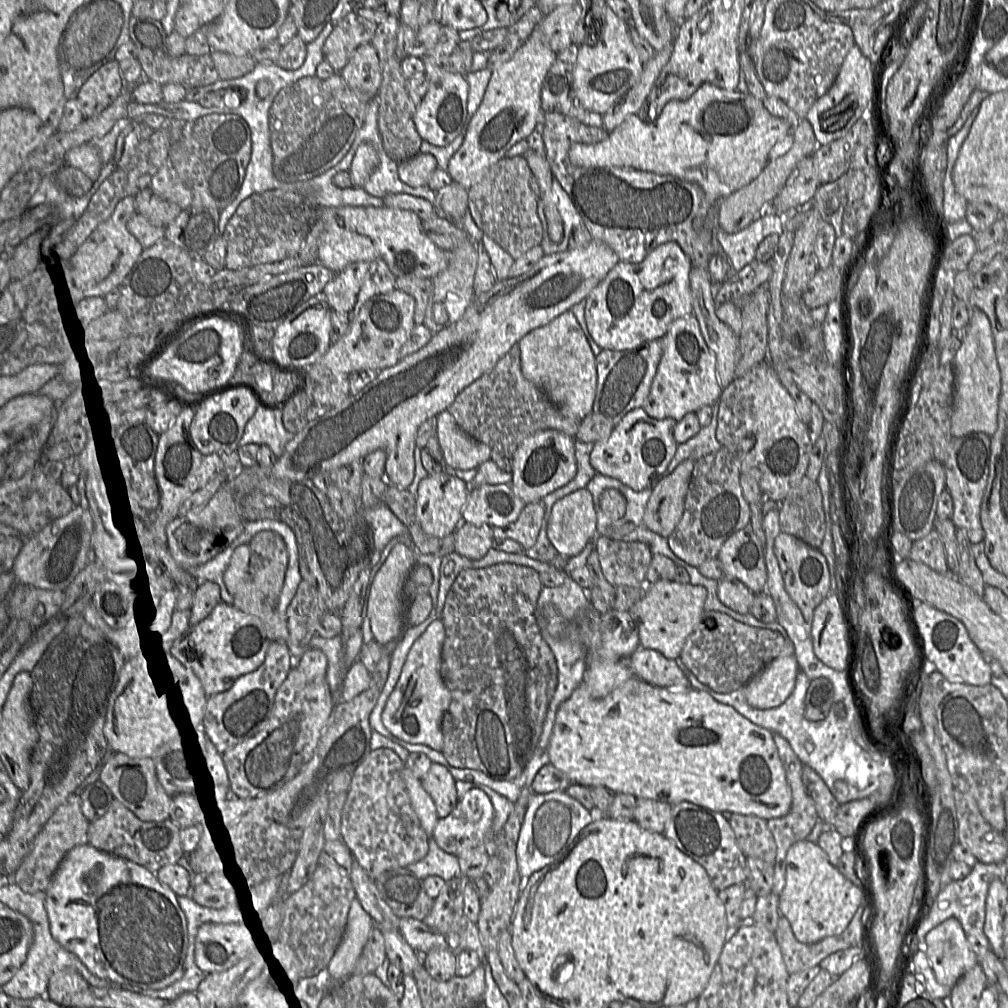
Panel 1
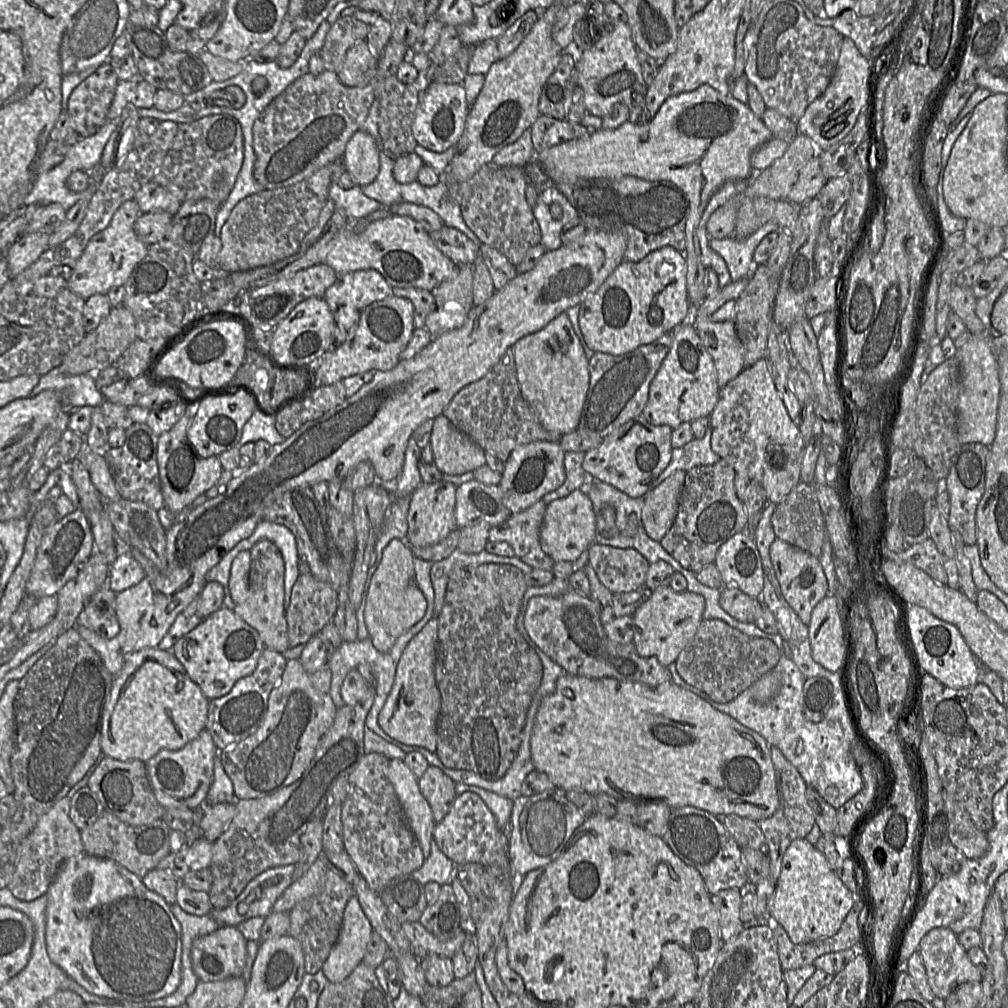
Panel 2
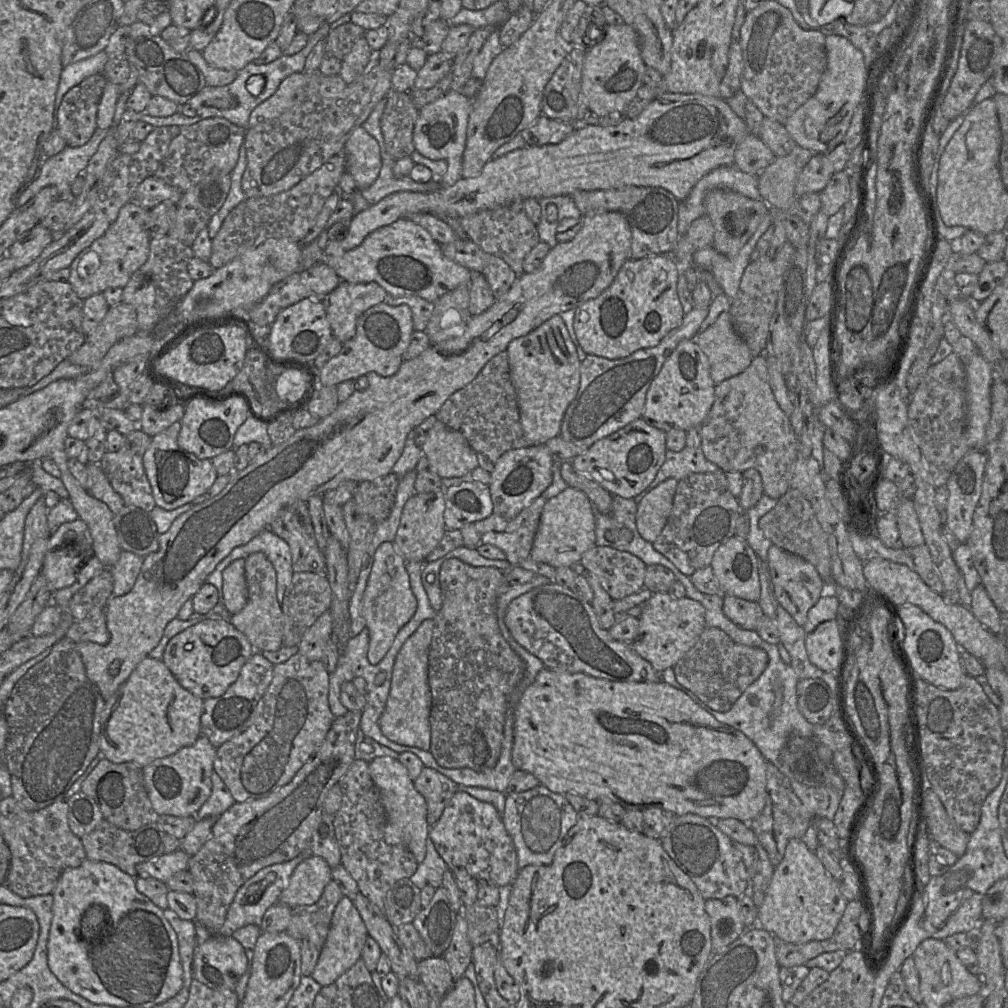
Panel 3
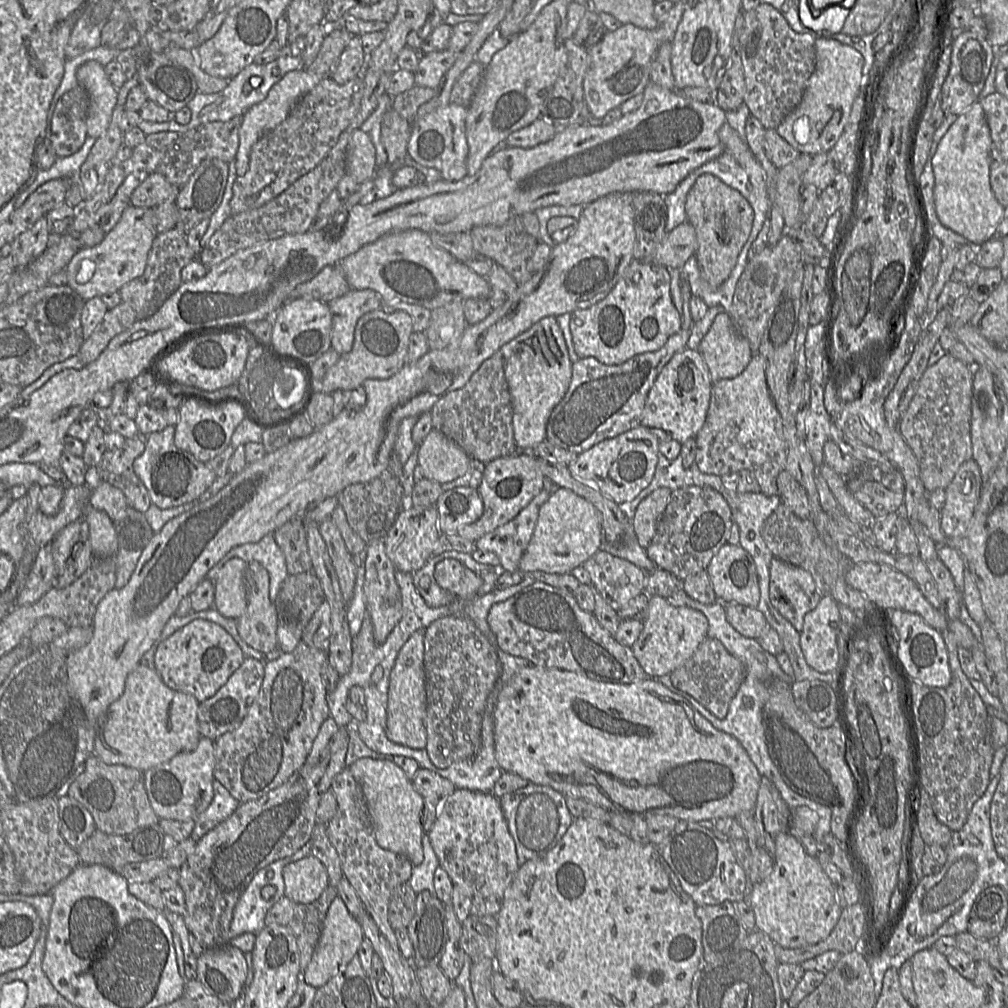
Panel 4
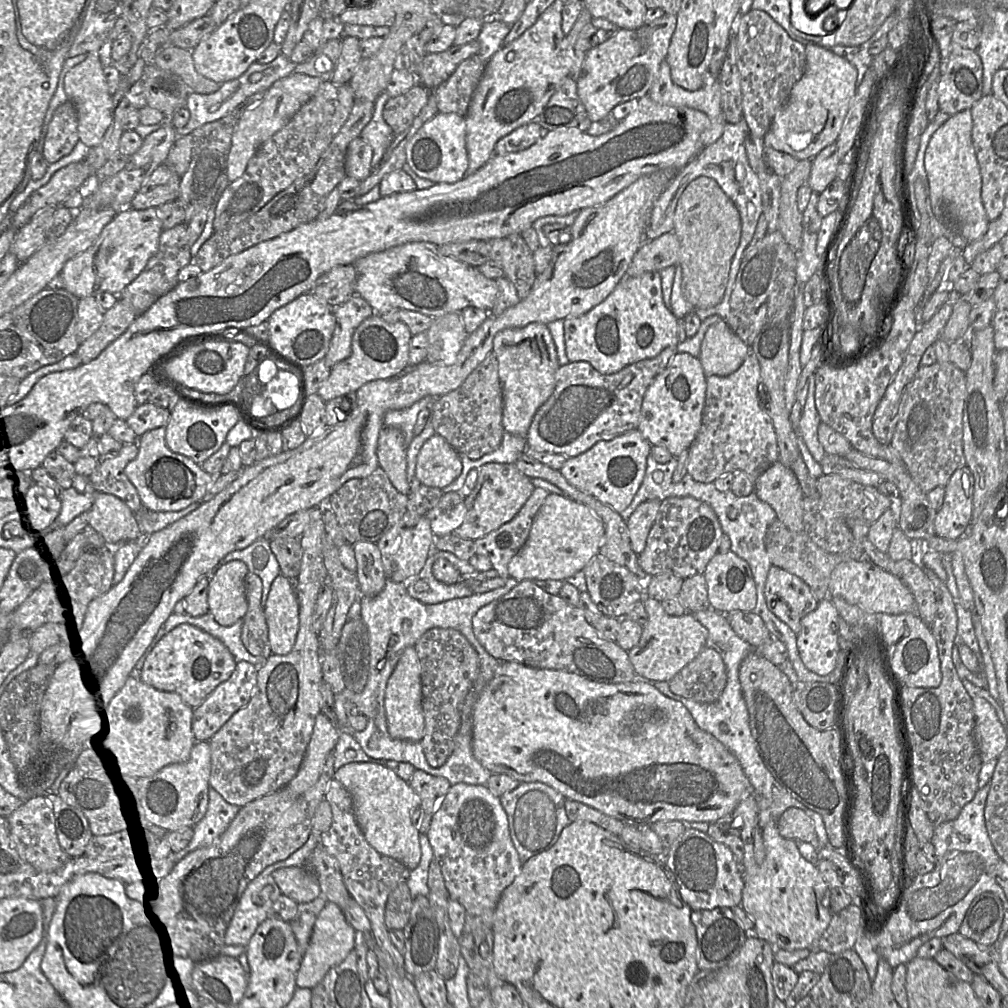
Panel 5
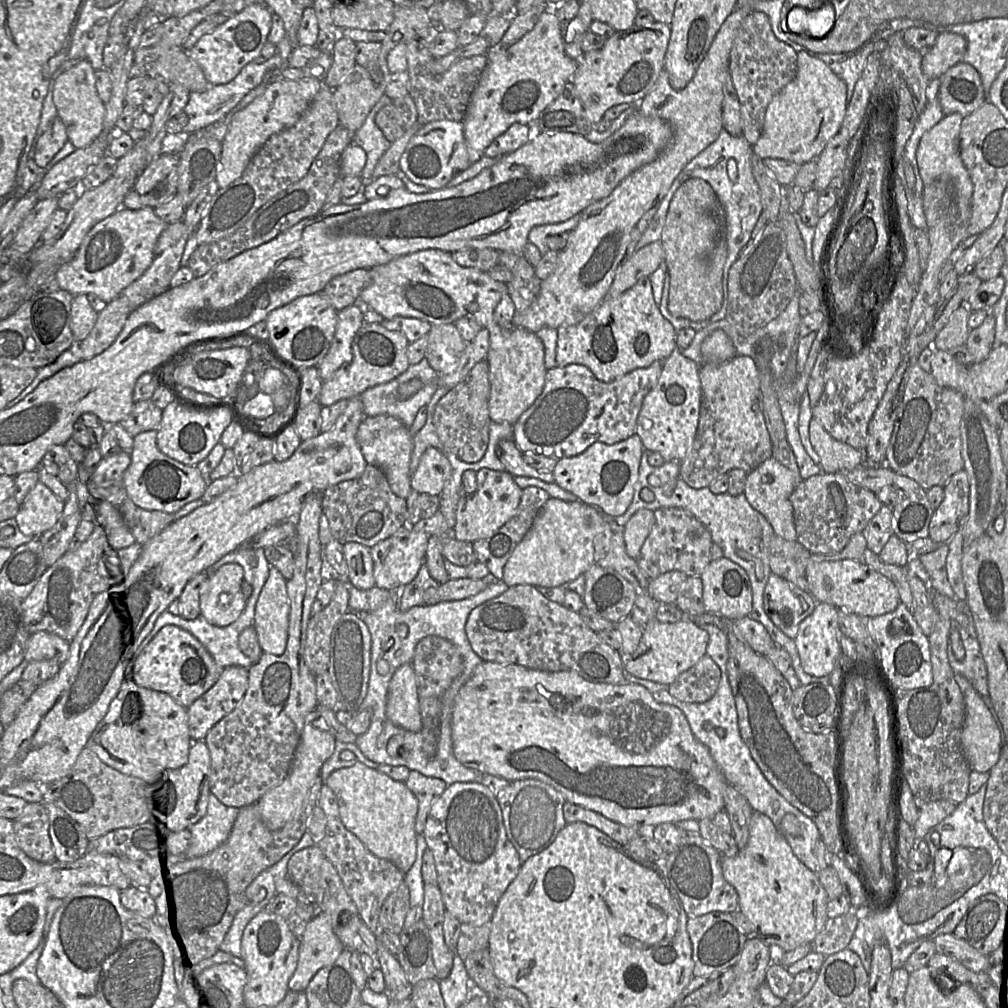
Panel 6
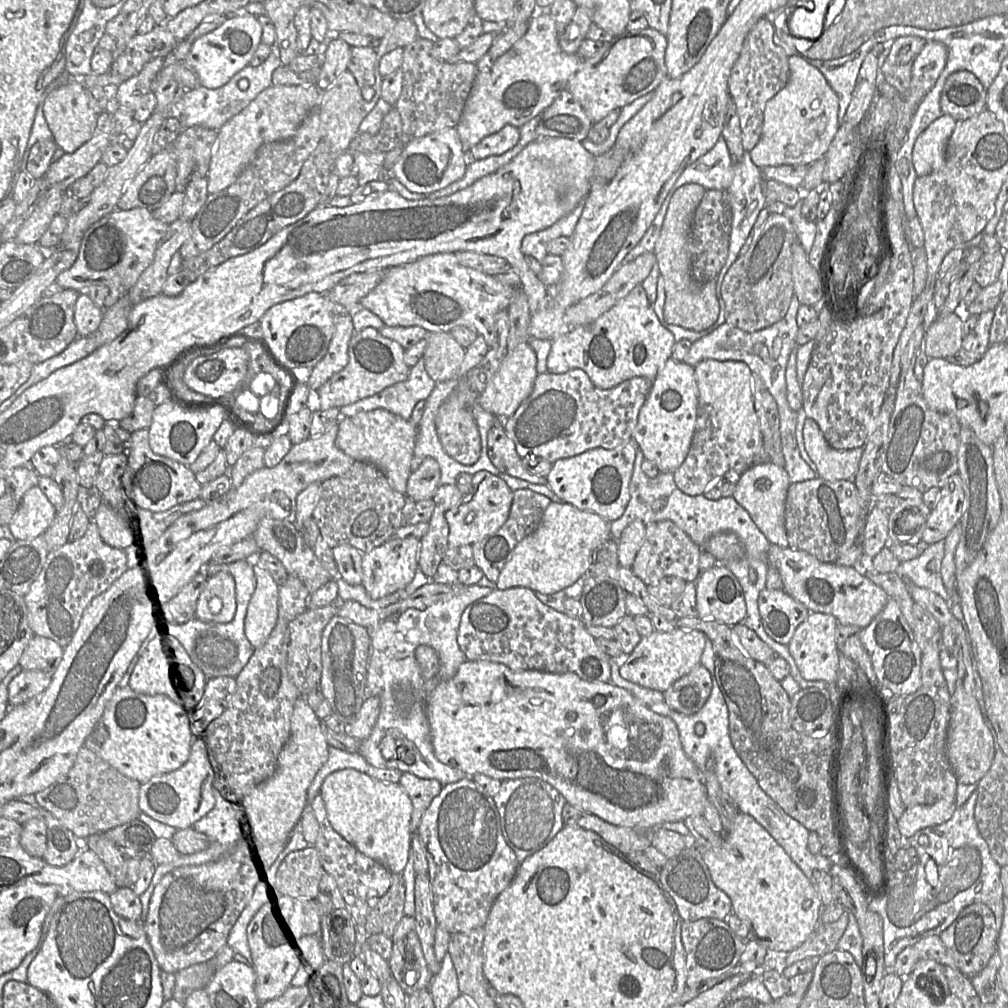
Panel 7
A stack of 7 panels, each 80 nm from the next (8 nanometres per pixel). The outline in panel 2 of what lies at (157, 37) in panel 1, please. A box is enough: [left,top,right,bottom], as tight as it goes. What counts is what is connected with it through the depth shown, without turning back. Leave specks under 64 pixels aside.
[126,20,213,96]

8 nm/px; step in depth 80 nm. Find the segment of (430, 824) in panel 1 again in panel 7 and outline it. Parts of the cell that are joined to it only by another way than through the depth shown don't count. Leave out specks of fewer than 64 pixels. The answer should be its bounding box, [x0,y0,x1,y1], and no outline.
[319,768,413,874]

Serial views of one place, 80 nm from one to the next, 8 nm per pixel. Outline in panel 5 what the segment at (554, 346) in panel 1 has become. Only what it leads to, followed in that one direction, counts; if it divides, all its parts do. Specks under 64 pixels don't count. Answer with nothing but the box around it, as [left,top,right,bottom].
[492,322,560,437]

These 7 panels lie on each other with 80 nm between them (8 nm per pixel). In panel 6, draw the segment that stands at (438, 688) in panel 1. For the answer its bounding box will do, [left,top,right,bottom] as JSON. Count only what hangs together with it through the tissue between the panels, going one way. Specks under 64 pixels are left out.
[387,663,422,732]

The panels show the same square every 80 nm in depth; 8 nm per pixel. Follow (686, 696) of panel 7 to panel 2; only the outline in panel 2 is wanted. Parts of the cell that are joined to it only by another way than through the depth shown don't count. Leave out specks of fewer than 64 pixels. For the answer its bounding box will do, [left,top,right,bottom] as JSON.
[675,619,781,703]

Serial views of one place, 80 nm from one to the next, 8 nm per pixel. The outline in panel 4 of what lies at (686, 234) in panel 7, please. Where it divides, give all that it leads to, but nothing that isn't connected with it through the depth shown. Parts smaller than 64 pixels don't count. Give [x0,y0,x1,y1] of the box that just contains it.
[685,174,754,287]

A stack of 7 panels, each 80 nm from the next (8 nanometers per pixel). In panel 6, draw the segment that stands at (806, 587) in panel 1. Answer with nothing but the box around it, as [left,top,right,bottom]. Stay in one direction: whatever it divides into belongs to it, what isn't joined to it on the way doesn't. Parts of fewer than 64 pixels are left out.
[763,573,816,638]

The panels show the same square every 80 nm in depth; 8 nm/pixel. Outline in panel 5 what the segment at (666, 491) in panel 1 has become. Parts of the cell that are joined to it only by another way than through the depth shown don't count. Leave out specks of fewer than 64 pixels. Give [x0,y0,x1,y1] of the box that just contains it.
[626,499,661,555]

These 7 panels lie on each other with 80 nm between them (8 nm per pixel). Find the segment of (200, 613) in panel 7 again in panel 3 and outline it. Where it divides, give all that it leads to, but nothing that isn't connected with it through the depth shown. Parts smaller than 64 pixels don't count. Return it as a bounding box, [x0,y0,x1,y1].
[220,558,247,615]

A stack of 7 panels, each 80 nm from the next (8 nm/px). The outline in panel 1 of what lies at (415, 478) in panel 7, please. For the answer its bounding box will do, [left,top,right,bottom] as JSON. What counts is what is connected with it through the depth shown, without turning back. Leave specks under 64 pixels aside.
[436,409,491,469]

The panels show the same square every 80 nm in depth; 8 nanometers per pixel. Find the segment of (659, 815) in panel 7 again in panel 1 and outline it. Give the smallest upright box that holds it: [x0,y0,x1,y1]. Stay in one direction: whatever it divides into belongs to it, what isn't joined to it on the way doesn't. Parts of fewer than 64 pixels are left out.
[548,677,791,820]

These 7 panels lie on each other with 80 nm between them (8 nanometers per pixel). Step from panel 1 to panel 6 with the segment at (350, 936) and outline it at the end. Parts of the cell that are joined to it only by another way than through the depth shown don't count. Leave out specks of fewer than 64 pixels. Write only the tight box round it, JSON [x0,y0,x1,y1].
[288,910,344,992]

